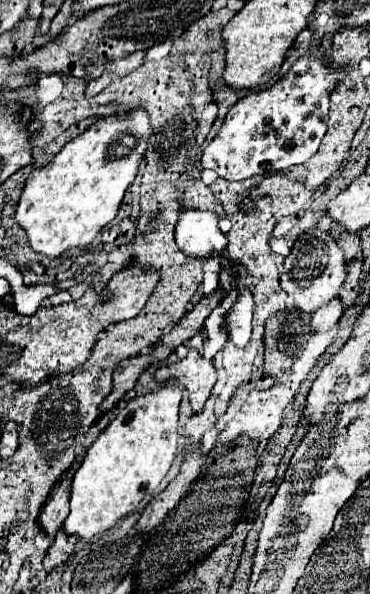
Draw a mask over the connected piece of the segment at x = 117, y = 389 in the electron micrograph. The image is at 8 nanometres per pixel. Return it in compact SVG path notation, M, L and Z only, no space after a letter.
M136 355L132 359L120 361L118 369L112 373L112 391L108 395L108 399L104 399L104 403L100 403L100 417L108 411L114 409L114 405L136 385L136 379L140 377L140 373L154 363L156 359L152 355Z

